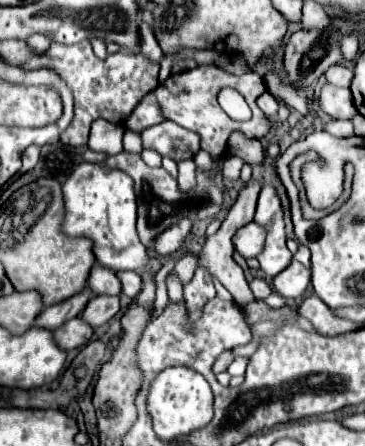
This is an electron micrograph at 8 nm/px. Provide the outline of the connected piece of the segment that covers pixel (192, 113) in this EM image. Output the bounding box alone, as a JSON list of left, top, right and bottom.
[124,65,268,159]

